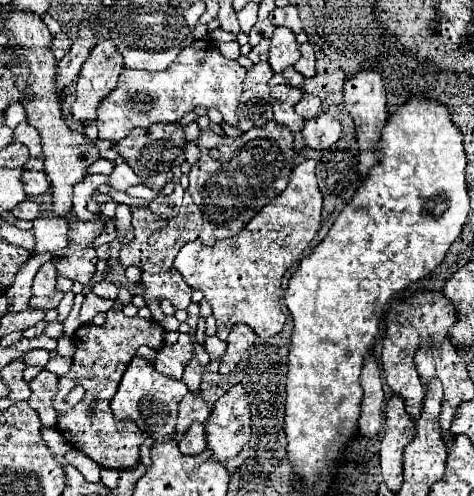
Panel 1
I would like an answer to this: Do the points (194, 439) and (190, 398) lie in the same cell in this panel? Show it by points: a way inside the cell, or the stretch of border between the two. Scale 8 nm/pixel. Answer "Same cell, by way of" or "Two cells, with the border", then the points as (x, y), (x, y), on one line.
Two cells, with the border (178, 442), (180, 442), (183, 439), (183, 436), (188, 432), (188, 429), (190, 429), (190, 427), (194, 423), (198, 422), (205, 424)

